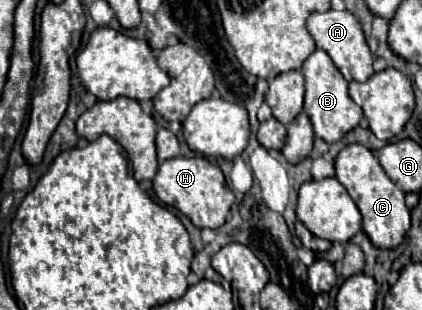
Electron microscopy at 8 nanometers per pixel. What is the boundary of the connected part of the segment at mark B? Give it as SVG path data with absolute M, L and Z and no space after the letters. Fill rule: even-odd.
M314 50L306 58L306 62L302 66L302 74L304 82L306 82L304 112L308 114L308 118L314 126L314 134L328 144L340 142L344 138L344 134L354 130L364 116L360 106L354 104L354 100L348 96L348 82L344 80L344 76L340 74L340 70L334 66L334 62L330 60L330 56L324 50Z

